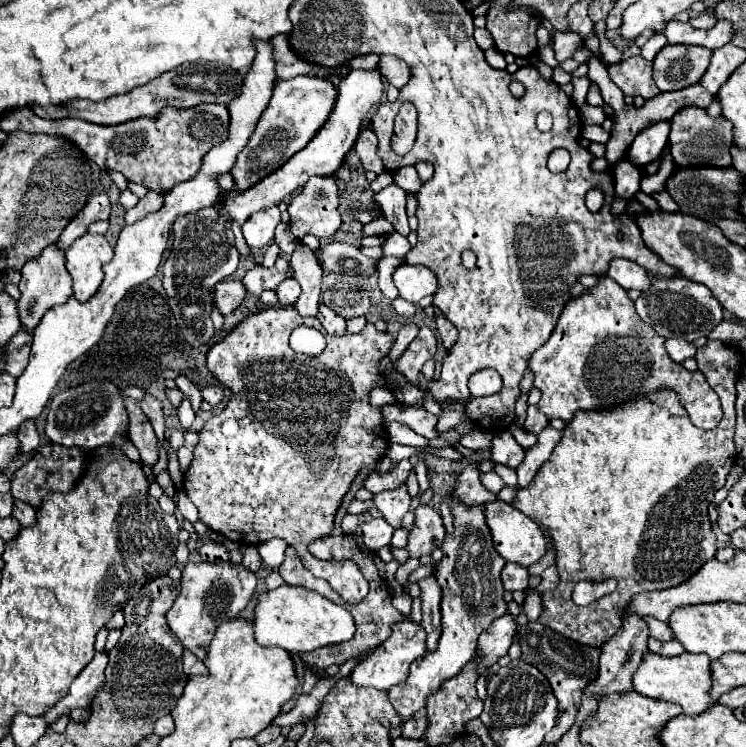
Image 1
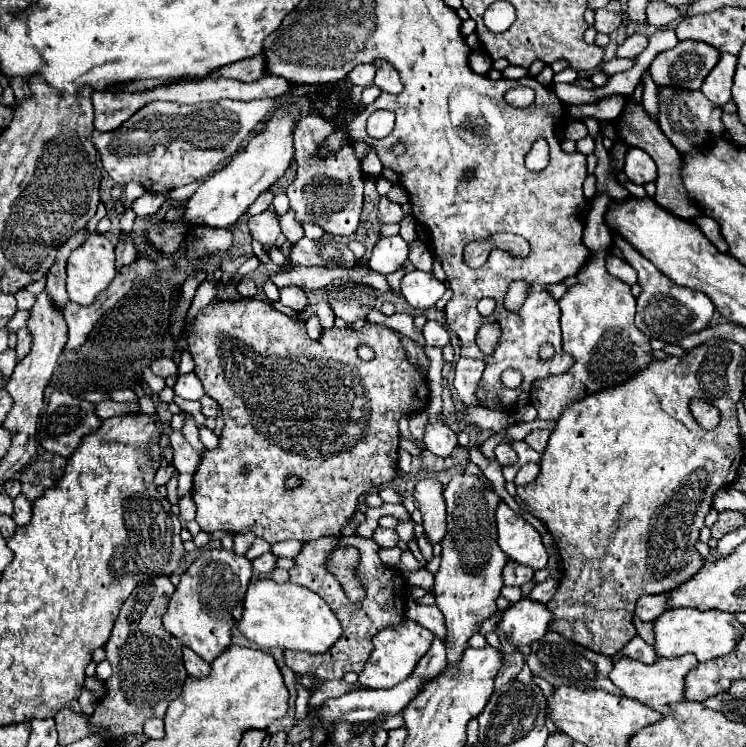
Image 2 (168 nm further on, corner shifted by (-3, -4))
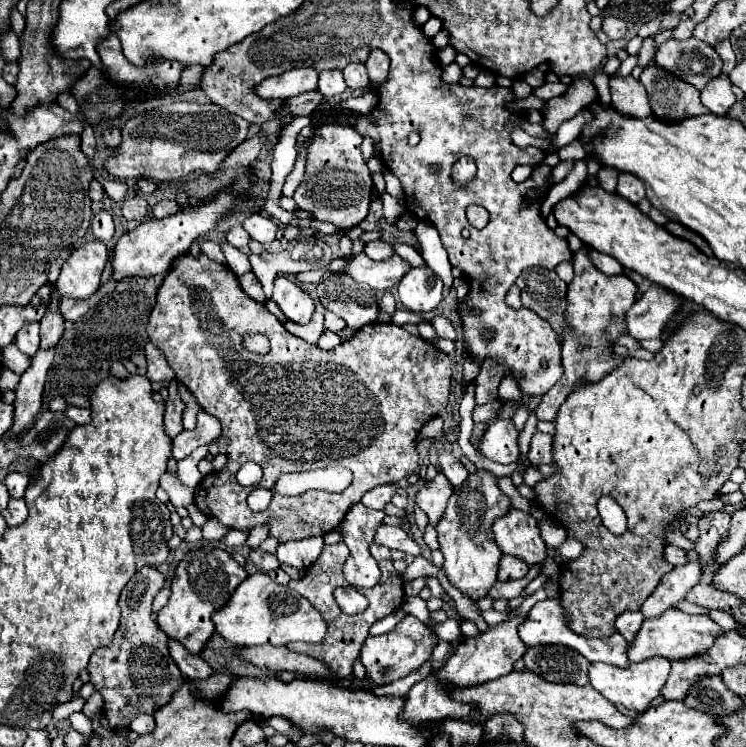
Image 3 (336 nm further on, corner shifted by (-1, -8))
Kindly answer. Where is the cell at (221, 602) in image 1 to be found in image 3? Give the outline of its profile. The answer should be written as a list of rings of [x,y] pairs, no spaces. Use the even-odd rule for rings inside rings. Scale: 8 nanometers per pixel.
[[[205,546],[197,552],[185,554],[185,558],[177,566],[177,576],[171,582],[171,598],[167,606],[157,614],[159,628],[173,640],[181,642],[189,652],[201,654],[207,640],[215,634],[213,628],[213,612],[223,608],[233,590],[247,578],[245,568],[231,558],[229,552],[221,548],[207,550]]]

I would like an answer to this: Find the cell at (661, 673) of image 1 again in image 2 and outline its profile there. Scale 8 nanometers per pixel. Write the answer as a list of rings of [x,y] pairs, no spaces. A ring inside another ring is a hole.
[[[627,656],[613,658],[613,668],[609,672],[609,680],[627,696],[633,698],[661,714],[667,714],[671,702],[683,700],[683,676],[687,668],[693,668],[695,656],[677,656],[677,658],[661,658],[653,664],[643,664],[639,660],[627,660]]]

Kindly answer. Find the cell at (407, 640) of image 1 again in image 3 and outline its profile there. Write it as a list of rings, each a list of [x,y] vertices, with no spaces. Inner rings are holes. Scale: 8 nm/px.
[[[405,616],[391,632],[381,634],[381,636],[369,636],[363,642],[361,650],[361,662],[367,670],[367,678],[381,686],[381,684],[391,684],[399,678],[405,678],[413,670],[417,670],[423,662],[429,660],[433,646],[437,644],[437,636],[415,616]]]

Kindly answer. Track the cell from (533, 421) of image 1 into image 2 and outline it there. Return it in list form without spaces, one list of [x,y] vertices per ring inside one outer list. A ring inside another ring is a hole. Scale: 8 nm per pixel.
[[[533,430],[533,432],[525,438],[525,442],[527,442],[535,452],[541,454],[541,452],[545,450],[545,446],[547,446],[549,434],[551,434],[551,430]]]

